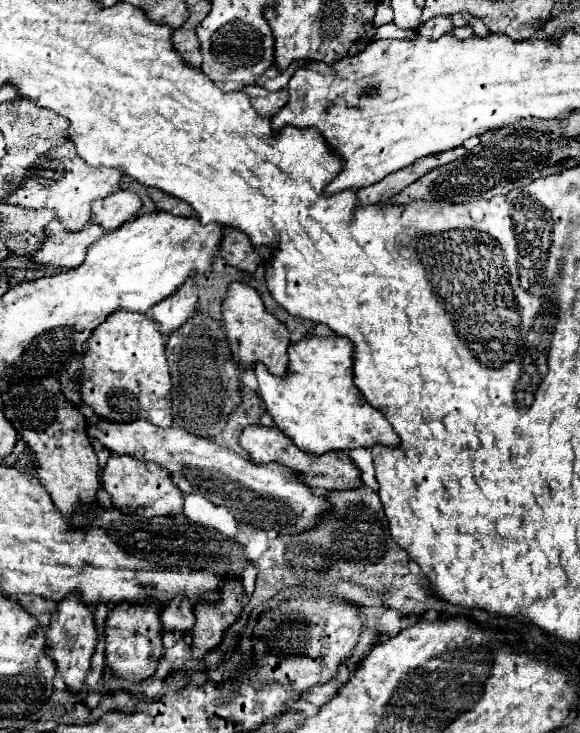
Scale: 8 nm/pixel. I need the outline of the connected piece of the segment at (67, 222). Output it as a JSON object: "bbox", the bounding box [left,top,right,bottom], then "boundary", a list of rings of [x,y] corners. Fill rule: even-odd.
{"bbox":[4,145,124,233],"boundary":[[[60,145],[40,155],[40,159],[36,159],[36,163],[28,167],[28,175],[20,183],[20,189],[16,189],[12,195],[4,195],[4,203],[32,211],[52,209],[56,213],[56,219],[62,223],[64,231],[74,233],[90,223],[92,201],[116,193],[120,189],[122,177],[124,173],[118,169],[88,167],[88,163],[84,163],[84,159],[76,155],[72,145]]]}

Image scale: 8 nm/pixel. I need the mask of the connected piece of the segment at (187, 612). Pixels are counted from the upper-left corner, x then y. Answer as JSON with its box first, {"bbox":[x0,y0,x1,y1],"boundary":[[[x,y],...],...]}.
{"bbox":[160,597,196,633],"boundary":[[[176,597],[168,605],[164,605],[164,609],[160,613],[160,621],[162,621],[164,633],[172,633],[172,631],[186,633],[192,629],[196,619],[192,613],[192,605],[184,597],[180,597],[180,599]]]}

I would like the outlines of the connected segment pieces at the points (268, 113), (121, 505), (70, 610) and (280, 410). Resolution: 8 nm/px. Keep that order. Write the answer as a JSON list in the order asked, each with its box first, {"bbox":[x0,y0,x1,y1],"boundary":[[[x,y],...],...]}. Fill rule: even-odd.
[{"bbox":[244,85,288,117],"boundary":[[[248,85],[244,93],[250,97],[252,107],[256,109],[258,115],[262,117],[274,117],[286,103],[288,103],[288,93],[286,91],[276,91],[270,93],[258,85]]]},{"bbox":[102,455,184,519],"boundary":[[[112,455],[102,469],[102,485],[112,493],[112,505],[122,513],[150,519],[158,515],[182,515],[184,511],[184,493],[172,483],[170,471],[156,467],[154,463],[142,463],[128,455]]]},{"bbox":[46,593,98,693],"boundary":[[[70,593],[66,599],[58,603],[56,611],[52,613],[50,627],[46,631],[46,641],[48,657],[54,659],[56,669],[66,683],[66,689],[70,693],[80,693],[84,689],[84,681],[90,671],[90,659],[94,655],[94,647],[98,641],[98,633],[94,627],[94,609],[90,605],[84,605],[76,593]],[[56,621],[60,627],[56,627]]]},{"bbox":[258,335,400,455],"boundary":[[[312,335],[290,345],[288,357],[290,365],[286,377],[276,377],[264,367],[264,381],[258,381],[258,393],[276,427],[284,431],[296,447],[314,455],[374,445],[400,447],[400,437],[392,425],[354,385],[354,347],[350,339]]]}]

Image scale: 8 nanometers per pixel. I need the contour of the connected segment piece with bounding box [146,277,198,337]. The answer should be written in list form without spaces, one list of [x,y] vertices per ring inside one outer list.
[[[188,277],[184,287],[180,287],[174,295],[168,299],[156,303],[146,315],[158,323],[158,329],[164,337],[168,337],[174,327],[184,325],[196,311],[198,301],[198,287],[194,283],[194,277]]]

